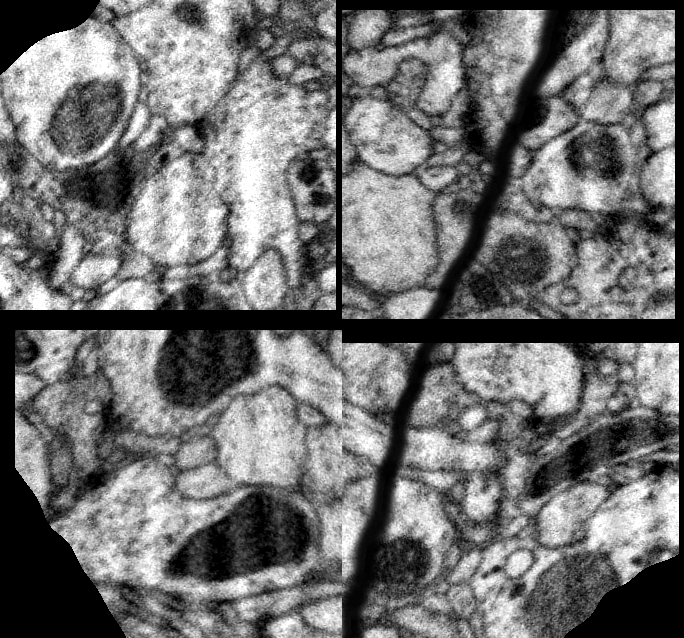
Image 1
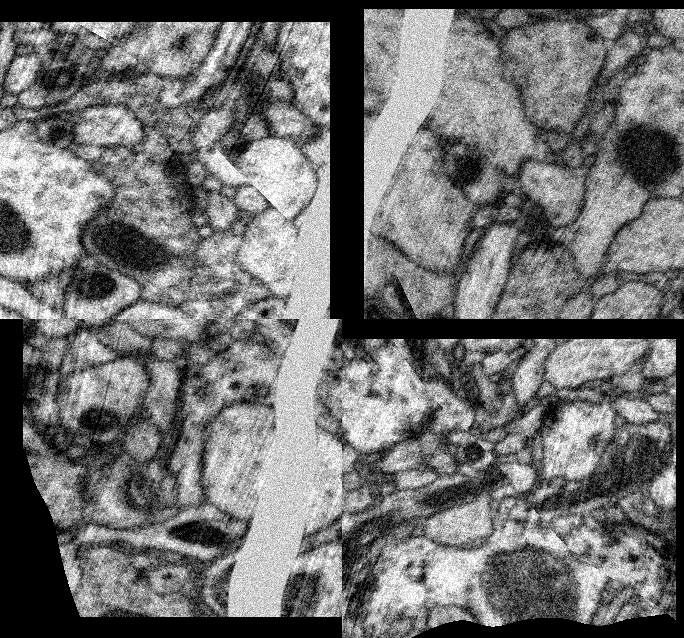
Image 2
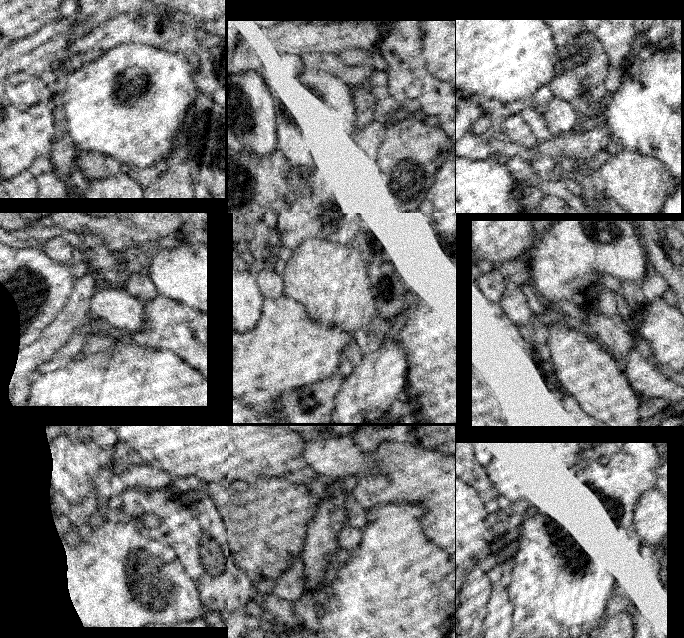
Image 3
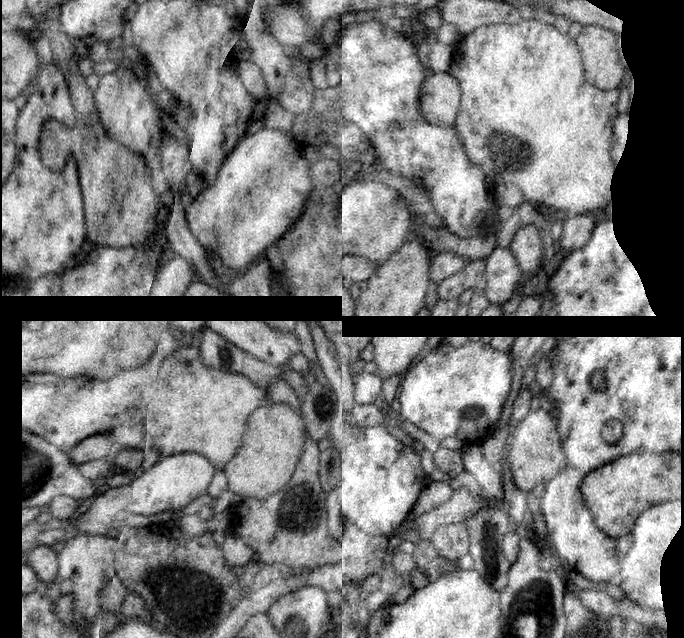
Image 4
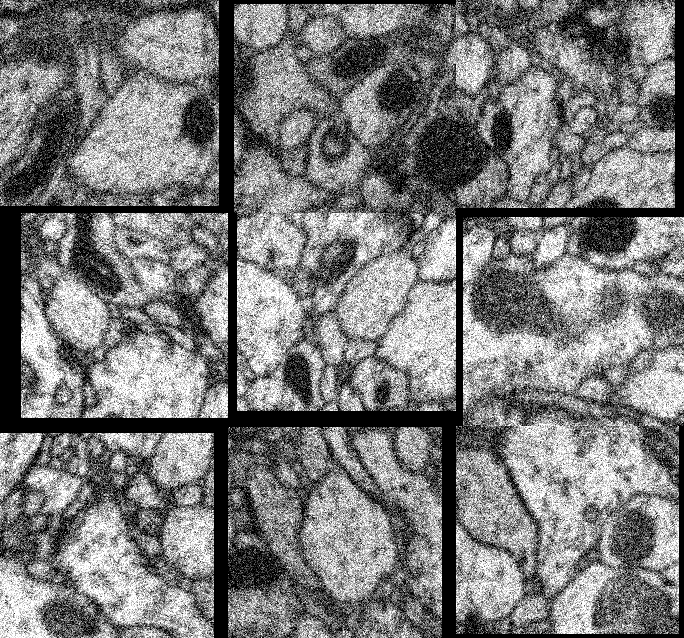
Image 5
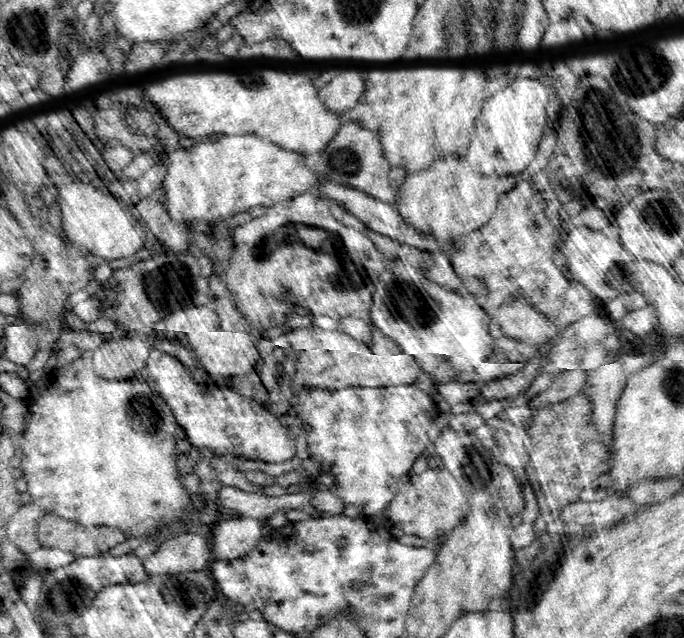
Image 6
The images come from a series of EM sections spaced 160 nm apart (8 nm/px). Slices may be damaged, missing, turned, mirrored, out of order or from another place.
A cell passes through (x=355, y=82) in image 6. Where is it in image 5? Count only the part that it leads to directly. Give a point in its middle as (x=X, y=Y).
(x=413, y=444)

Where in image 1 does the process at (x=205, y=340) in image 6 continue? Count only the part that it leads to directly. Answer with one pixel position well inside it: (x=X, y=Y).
(x=334, y=453)

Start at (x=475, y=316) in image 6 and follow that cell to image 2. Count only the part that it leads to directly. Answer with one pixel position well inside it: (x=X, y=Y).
(x=381, y=404)

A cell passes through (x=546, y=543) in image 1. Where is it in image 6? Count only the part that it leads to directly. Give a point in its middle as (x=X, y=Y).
(x=428, y=505)

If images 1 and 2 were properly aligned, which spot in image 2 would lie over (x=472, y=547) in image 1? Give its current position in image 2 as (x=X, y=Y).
(x=555, y=511)

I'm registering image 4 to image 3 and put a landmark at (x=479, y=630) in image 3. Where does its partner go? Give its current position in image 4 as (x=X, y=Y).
(x=287, y=48)

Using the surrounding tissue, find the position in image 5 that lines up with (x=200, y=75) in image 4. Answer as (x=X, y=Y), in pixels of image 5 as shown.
(x=405, y=630)

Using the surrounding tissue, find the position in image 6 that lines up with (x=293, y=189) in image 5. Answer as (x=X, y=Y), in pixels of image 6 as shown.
(x=592, y=315)

